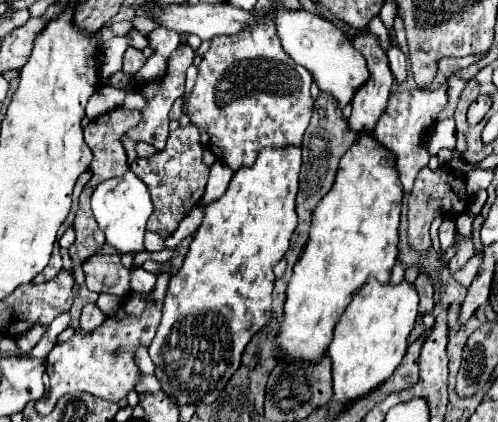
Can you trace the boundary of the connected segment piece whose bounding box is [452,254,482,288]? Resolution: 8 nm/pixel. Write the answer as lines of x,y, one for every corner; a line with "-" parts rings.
476,254
476,256
472,256
458,272
454,272
452,274
452,278
458,282
458,284
462,284
462,286
470,286
472,284
472,280
474,280
474,276
476,276
476,272
478,272
478,268
480,268
480,262
482,262
482,254

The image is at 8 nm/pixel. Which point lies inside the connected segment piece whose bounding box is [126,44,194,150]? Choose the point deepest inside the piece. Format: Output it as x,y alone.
153,128

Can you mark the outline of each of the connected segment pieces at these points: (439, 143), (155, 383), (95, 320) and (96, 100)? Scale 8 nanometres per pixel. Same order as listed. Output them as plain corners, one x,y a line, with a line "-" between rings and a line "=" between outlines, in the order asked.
444,118
436,122
436,128
432,128
432,132
428,137
427,149
429,155
438,154
438,150
442,148
454,148
456,144
456,128
454,128
454,118
=
142,374
135,390
139,394
145,394
146,392
158,392
161,390
161,384
154,375
=
86,304
86,306
82,308
82,316
80,316
80,330
82,330
82,332
92,332
92,330
98,328
104,320
106,320
106,316
98,310
96,304
=
102,86
96,90
96,94
88,100
86,106
86,116
94,120
96,116
102,116
104,112
110,112
118,106
118,100
124,100
126,90
114,88
114,86

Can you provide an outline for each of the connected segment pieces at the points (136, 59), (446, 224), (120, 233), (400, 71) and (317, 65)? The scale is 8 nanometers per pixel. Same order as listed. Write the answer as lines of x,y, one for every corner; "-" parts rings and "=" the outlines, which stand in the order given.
130,46
126,50
126,54
124,54
124,68
122,68
122,72
128,74
128,76
134,76
144,66
144,62
146,62
146,56
140,50
=
450,217
444,220
439,228
440,245
443,250
446,250
454,244
454,234
456,232
456,220
=
128,170
120,178
110,178
96,186
92,194
92,212
106,234
106,242
118,248
118,252
142,252
144,250
144,232
146,222
152,214
152,200
148,194
148,188
142,180
136,180
136,176
=
390,46
388,50
388,64
390,64
390,70
392,70
392,76
396,80
396,84
402,84
408,76
408,68
406,68
406,54
396,48
396,46
=
276,2
276,28
286,54
312,74
318,90
332,96
340,110
348,102
352,102
354,92
368,82
370,72
366,68
364,56
352,46
350,38
332,22
312,12
288,12
280,2

